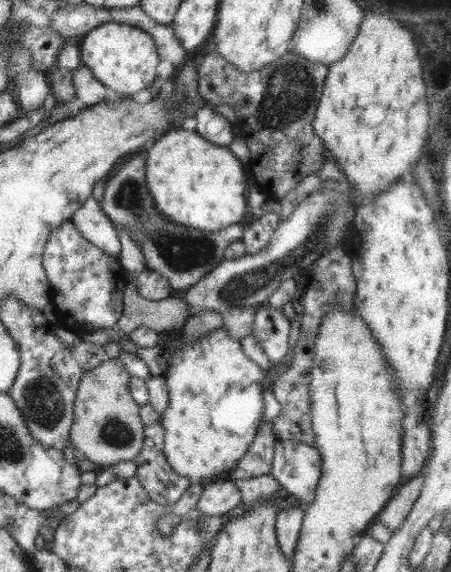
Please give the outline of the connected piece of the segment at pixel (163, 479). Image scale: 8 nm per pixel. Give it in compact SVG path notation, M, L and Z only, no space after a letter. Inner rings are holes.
M160 423L152 426L145 426L144 442L139 455L132 459L137 464L136 478L149 494L149 497L157 503L163 505L174 504L193 484L190 477L179 475L166 460L163 453L163 429Z

